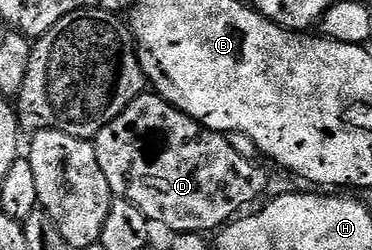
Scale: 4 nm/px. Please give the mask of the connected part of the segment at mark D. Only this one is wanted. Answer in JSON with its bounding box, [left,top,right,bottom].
[92,93,269,233]

